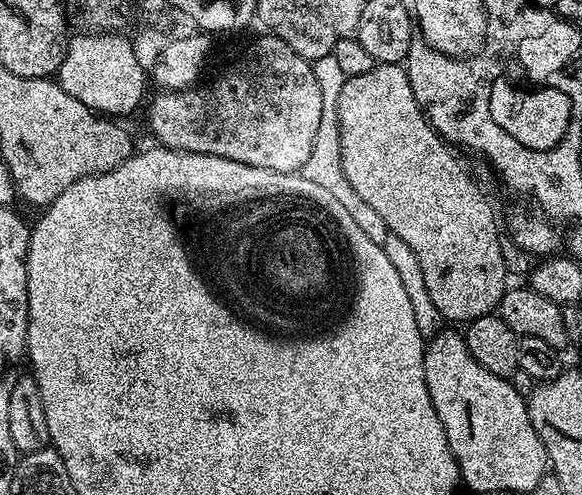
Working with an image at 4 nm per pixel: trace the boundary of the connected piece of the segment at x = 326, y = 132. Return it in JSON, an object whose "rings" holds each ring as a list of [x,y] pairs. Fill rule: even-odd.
{"rings":[[[334,55],[321,57],[320,60],[311,63],[311,66],[315,73],[316,82],[320,87],[321,116],[320,125],[316,132],[316,140],[313,141],[312,155],[302,165],[300,172],[312,184],[317,184],[320,188],[327,189],[347,209],[352,220],[359,225],[363,233],[367,233],[376,243],[382,244],[389,234],[387,225],[384,224],[384,220],[380,220],[380,216],[376,212],[372,212],[370,204],[364,204],[364,200],[357,195],[347,176],[344,175],[343,158],[340,156],[338,102],[340,92],[343,91],[343,85],[347,79]]]}

